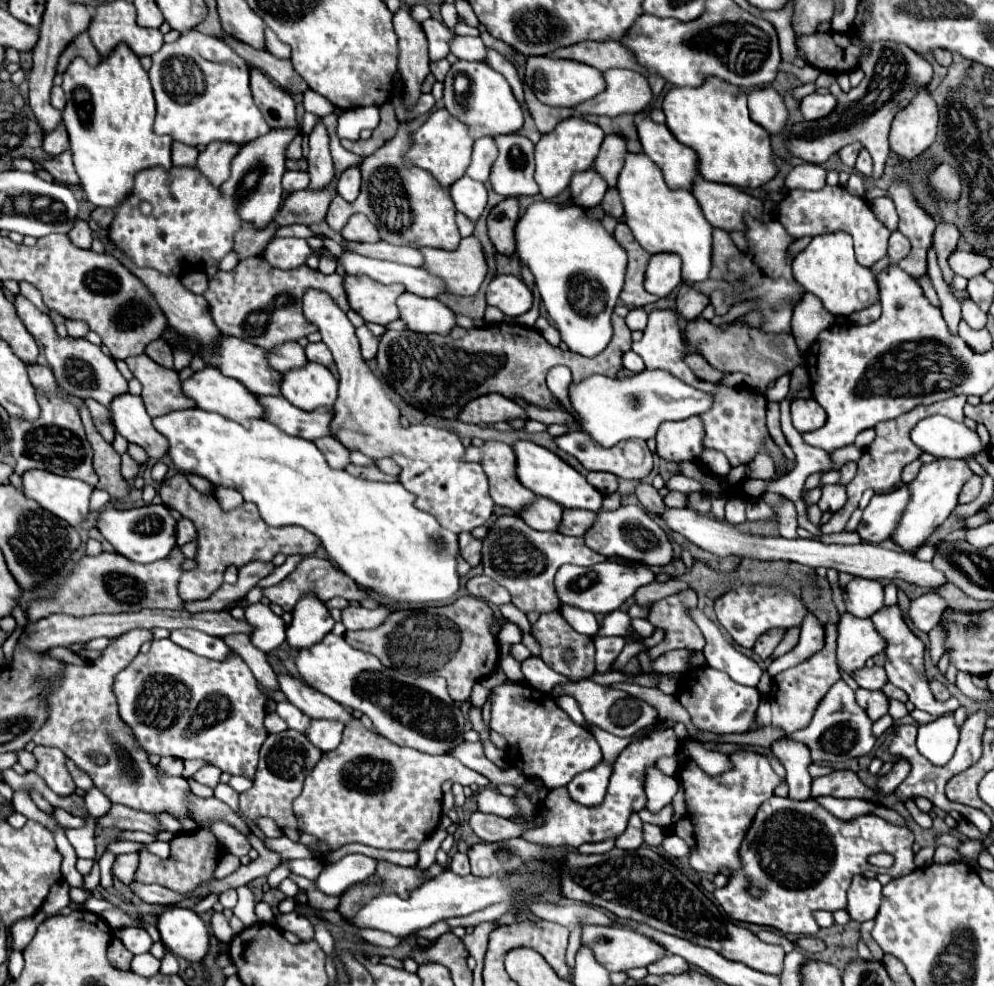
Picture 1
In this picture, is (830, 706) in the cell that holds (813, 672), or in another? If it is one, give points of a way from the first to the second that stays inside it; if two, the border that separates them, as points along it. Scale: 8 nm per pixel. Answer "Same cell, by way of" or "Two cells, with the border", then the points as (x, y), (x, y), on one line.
Two cells, with the border (788, 737), (790, 734), (806, 729), (810, 725), (822, 698), (838, 680), (842, 679)

